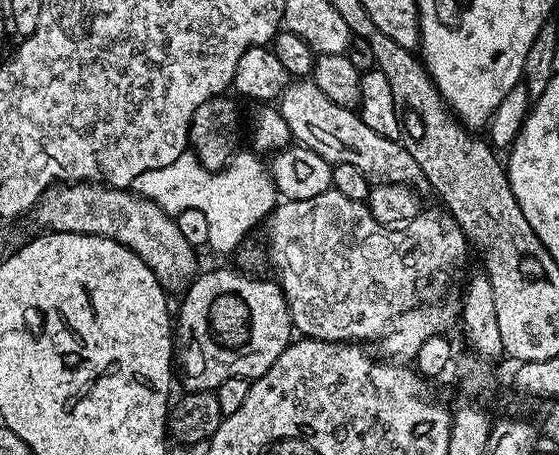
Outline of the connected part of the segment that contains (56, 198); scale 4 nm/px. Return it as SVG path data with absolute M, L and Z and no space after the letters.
M61 182L43 193L38 204L34 206L32 218L42 226L39 228L46 231L102 235L105 239L115 239L120 245L132 249L132 253L136 253L140 257L140 261L144 261L144 265L148 265L148 269L152 269L152 273L166 289L171 289L170 287L185 288L195 278L196 272L199 270L198 259L194 256L195 244L186 240L175 216L169 215L167 211L160 209L160 205L148 201L142 195L134 194L130 189L107 187L104 183Z

